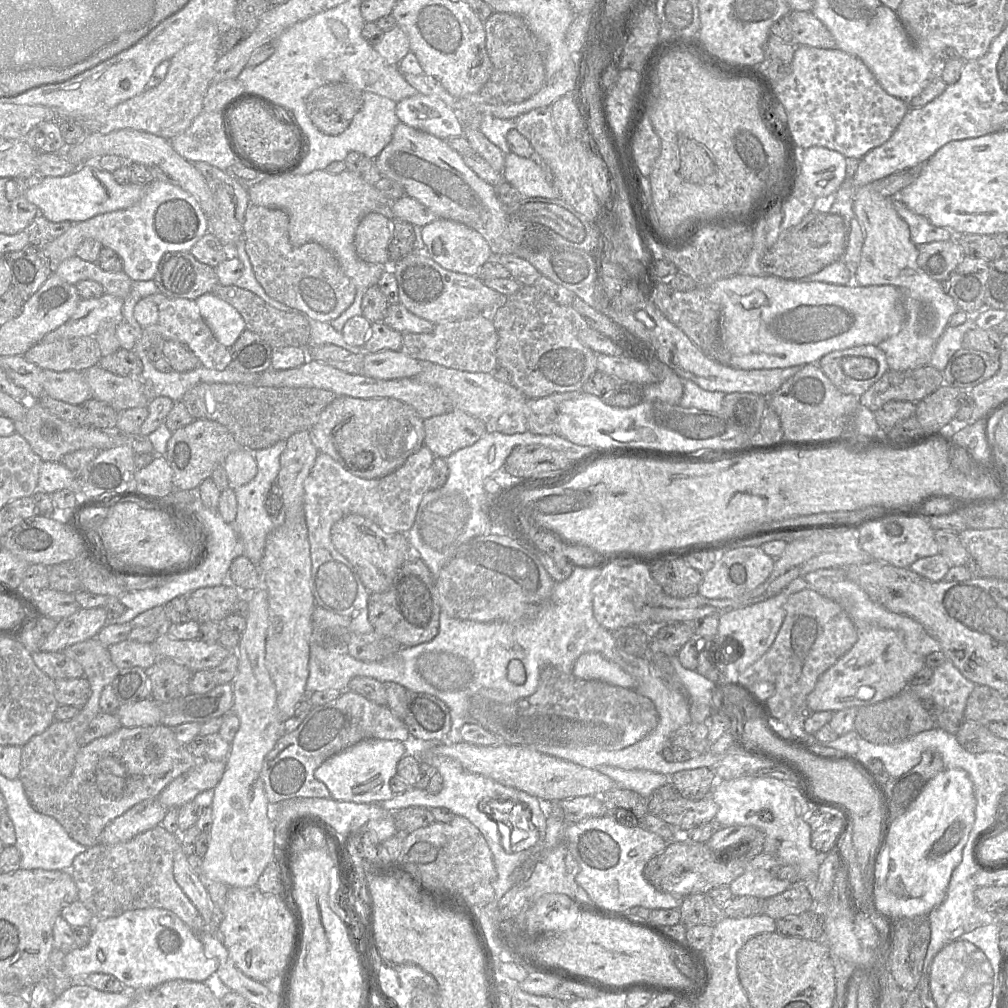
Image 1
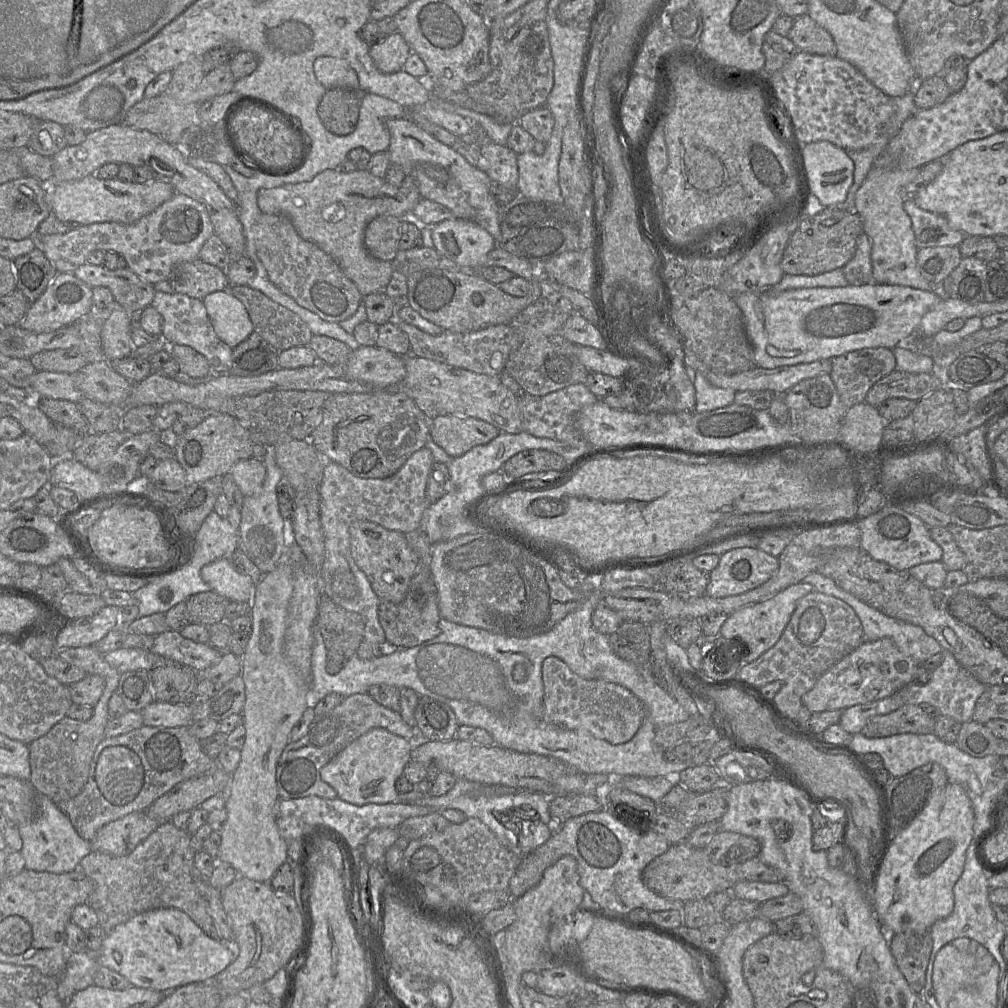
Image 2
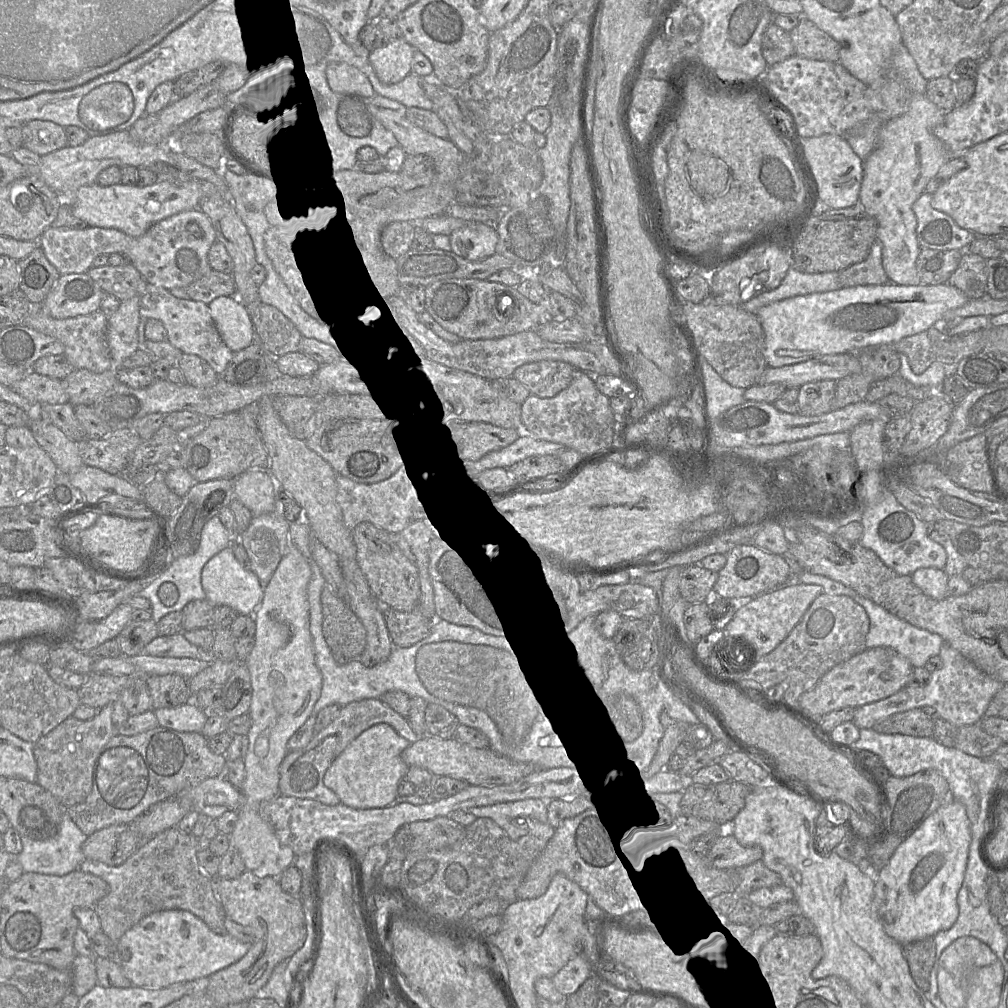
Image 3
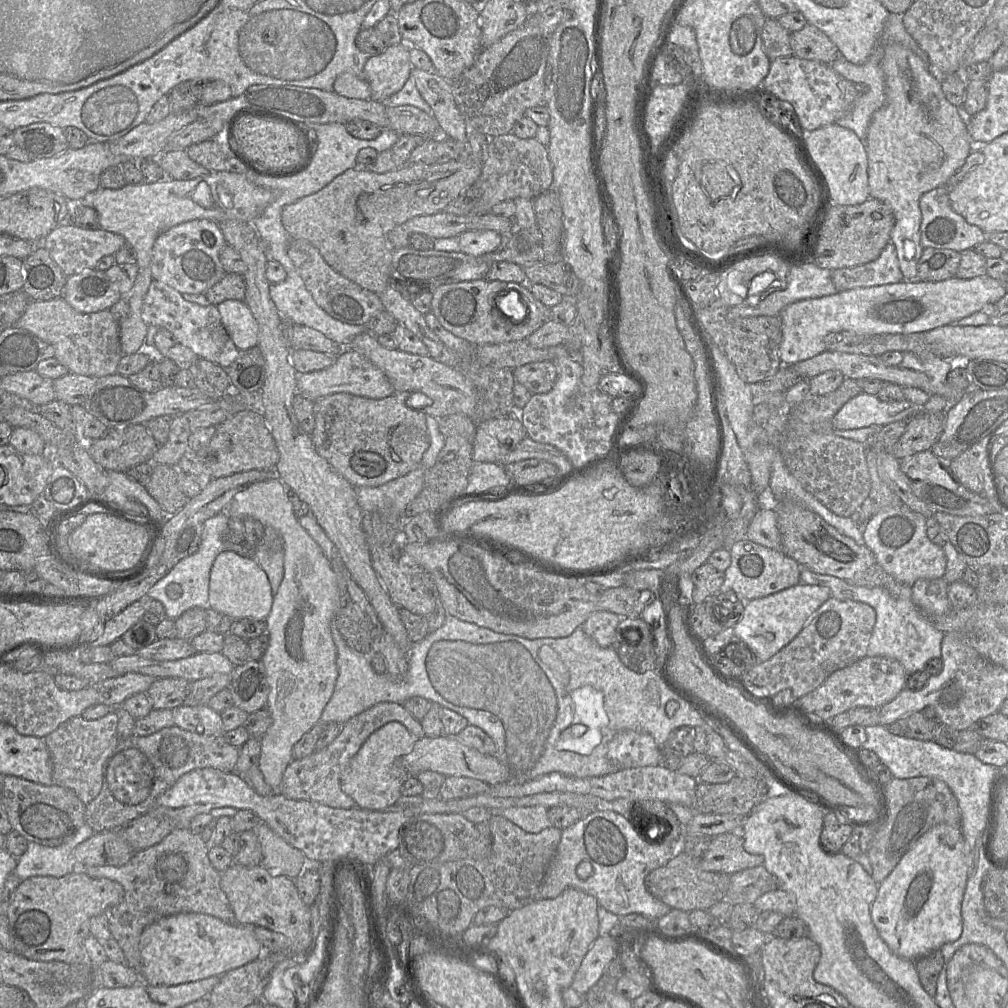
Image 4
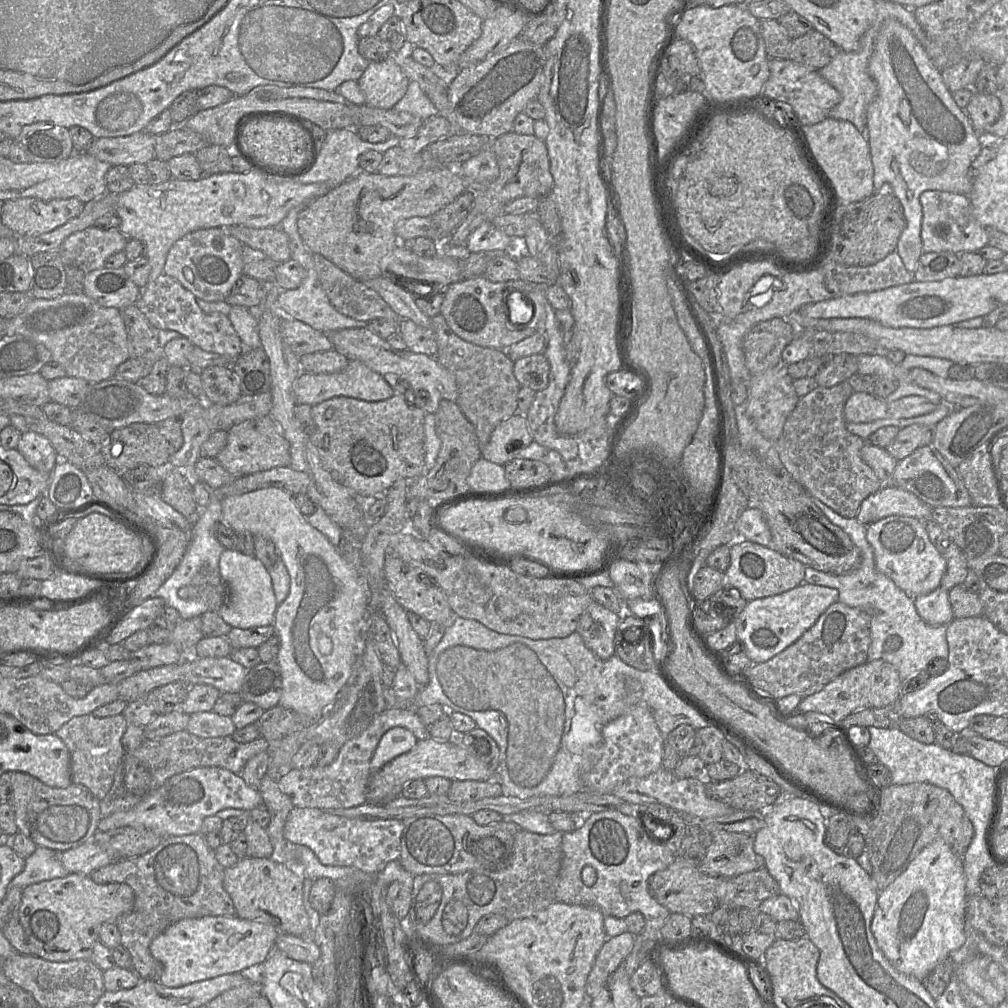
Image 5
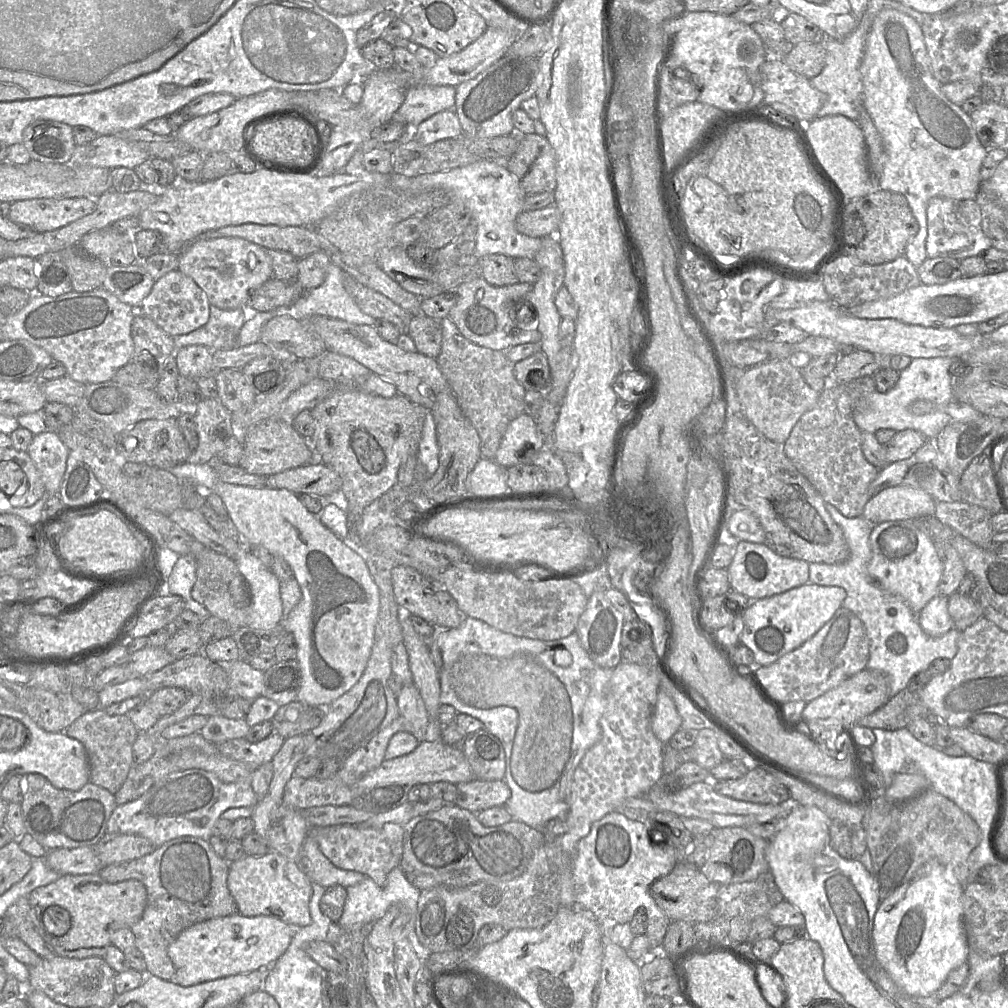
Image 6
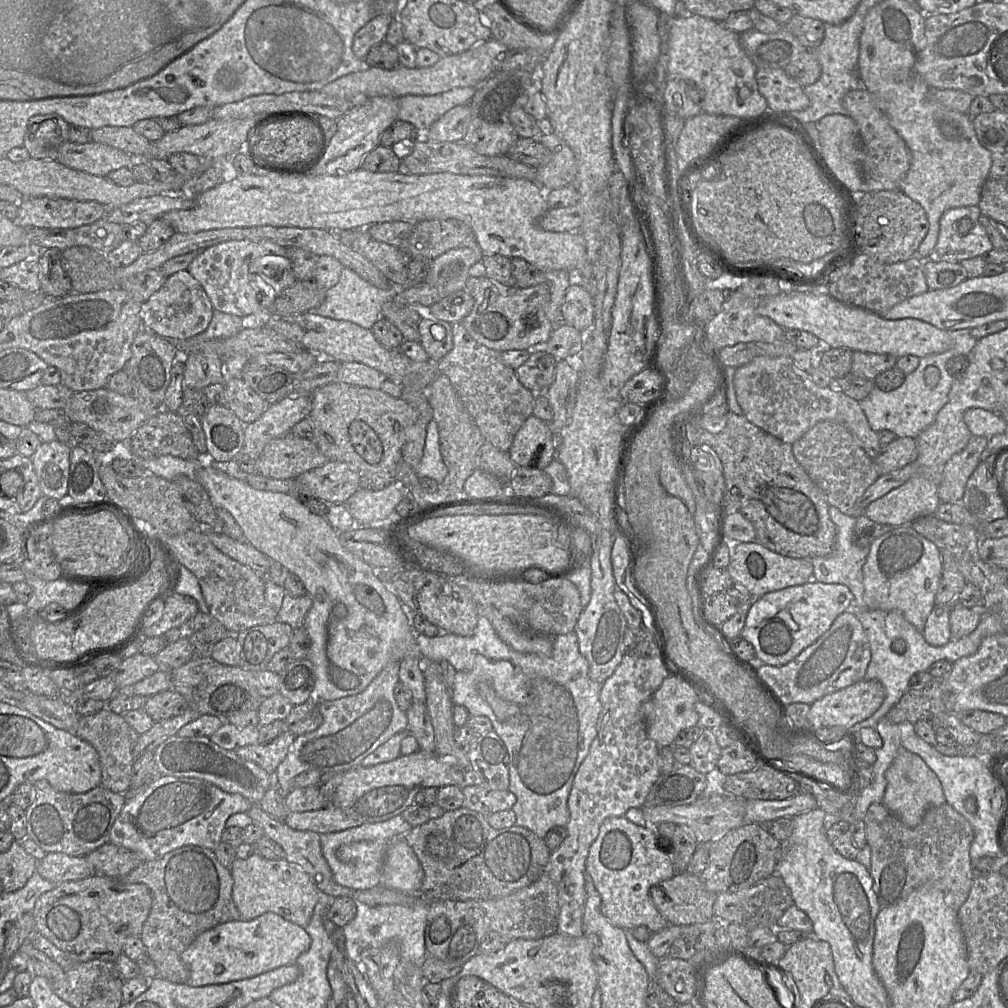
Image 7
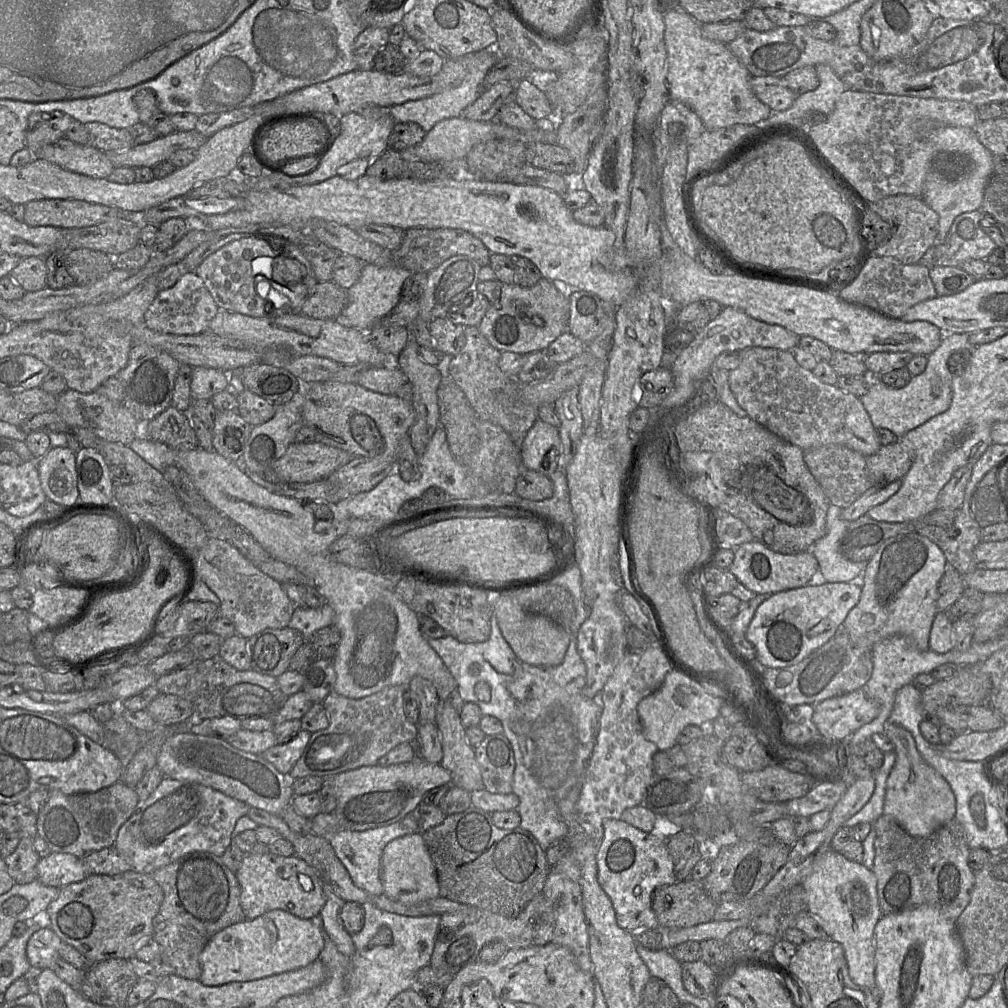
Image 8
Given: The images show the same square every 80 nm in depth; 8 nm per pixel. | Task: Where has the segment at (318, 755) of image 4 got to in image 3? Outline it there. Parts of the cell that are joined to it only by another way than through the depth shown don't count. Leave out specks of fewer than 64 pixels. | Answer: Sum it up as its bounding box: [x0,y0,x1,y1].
[279,699,427,806]

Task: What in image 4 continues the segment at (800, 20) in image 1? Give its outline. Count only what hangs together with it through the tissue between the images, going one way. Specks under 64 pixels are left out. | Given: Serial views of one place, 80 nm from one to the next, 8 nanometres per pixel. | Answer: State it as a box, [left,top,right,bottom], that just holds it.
[790,23,841,64]

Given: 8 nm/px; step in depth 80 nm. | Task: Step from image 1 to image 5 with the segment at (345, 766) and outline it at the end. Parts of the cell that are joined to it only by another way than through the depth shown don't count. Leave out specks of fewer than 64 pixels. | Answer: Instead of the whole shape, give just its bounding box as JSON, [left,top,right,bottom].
[370,727,418,774]

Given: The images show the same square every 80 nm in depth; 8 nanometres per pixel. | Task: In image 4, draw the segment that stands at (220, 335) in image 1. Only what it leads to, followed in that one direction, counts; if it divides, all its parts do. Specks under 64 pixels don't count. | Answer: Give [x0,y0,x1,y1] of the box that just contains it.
[216,300,258,351]

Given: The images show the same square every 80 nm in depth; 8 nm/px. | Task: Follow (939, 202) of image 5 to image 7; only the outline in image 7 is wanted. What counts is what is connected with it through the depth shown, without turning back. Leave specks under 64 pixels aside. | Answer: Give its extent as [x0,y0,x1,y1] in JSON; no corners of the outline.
[929,205,994,262]

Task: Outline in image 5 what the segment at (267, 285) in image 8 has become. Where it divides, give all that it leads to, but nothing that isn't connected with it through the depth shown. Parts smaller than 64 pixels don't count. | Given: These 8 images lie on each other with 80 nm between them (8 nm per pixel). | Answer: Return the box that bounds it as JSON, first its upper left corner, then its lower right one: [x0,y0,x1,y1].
[163,227,244,301]

